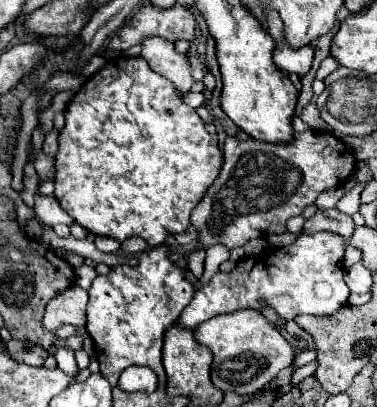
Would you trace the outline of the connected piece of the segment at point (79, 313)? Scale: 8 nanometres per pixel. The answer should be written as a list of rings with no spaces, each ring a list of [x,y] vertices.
[[[71,285],[63,293],[59,293],[53,301],[49,301],[43,317],[43,325],[49,331],[57,331],[59,325],[71,323],[75,327],[85,325],[85,305],[87,291],[81,285]]]

